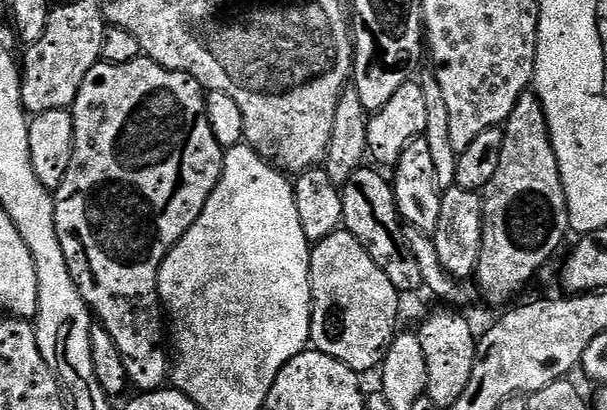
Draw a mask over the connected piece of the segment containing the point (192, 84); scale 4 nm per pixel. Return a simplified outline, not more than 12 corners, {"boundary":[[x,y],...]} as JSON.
{"boundary":[[97,62],[53,193],[69,273],[140,392],[159,267],[223,172],[205,88]]}

